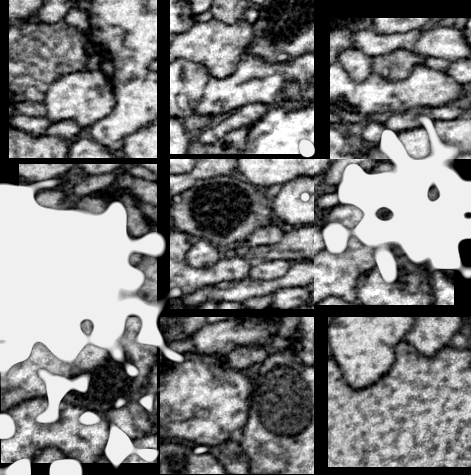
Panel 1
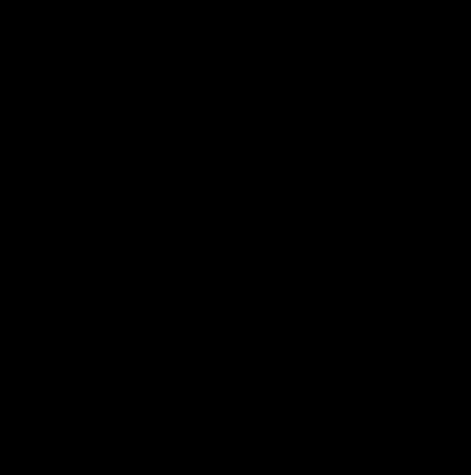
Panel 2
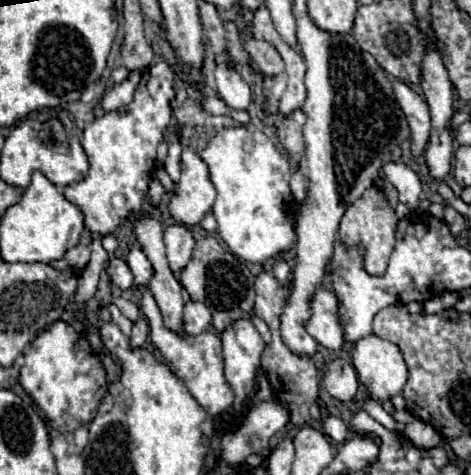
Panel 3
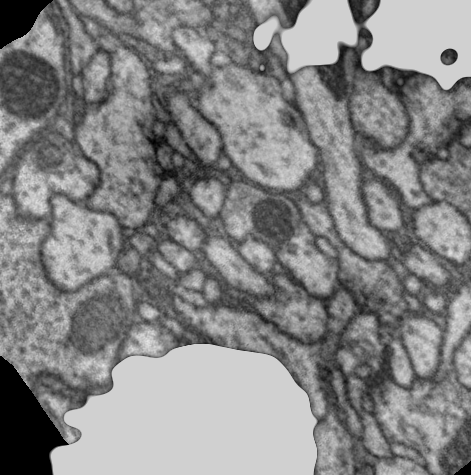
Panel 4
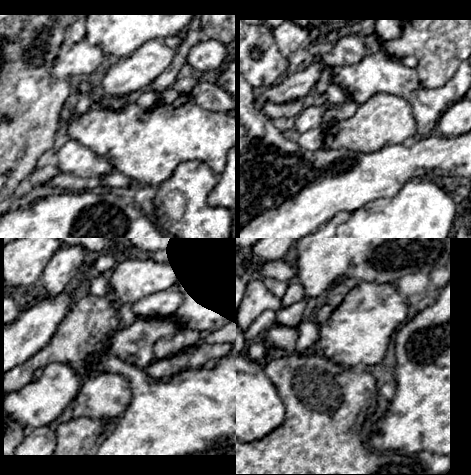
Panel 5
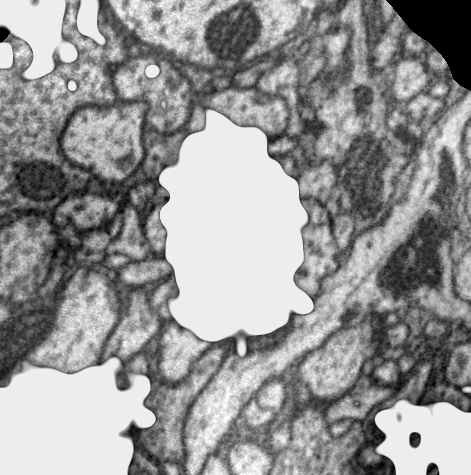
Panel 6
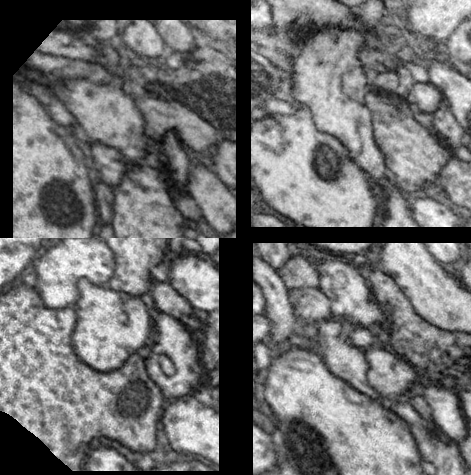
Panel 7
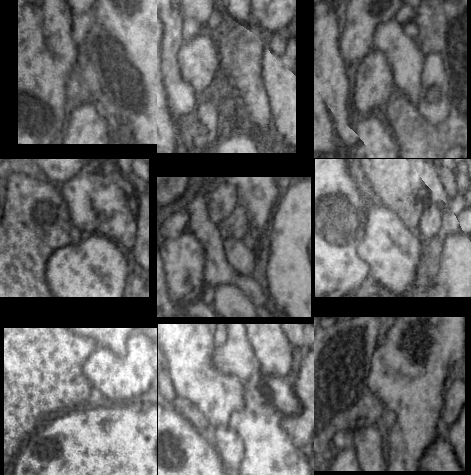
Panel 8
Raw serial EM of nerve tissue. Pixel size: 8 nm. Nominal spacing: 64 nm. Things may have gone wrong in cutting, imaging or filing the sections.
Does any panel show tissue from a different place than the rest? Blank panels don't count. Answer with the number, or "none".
none

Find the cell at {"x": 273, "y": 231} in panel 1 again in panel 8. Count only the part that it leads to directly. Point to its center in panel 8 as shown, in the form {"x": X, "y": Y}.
{"x": 229, "y": 302}

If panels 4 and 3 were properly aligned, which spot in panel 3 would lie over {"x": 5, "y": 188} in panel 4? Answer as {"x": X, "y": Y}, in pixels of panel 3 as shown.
{"x": 0, "y": 143}

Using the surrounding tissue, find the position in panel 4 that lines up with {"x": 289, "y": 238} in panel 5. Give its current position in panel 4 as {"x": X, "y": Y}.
{"x": 246, "y": 292}

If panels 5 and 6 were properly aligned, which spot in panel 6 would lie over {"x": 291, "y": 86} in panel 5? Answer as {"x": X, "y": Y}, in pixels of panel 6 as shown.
{"x": 432, "y": 360}

